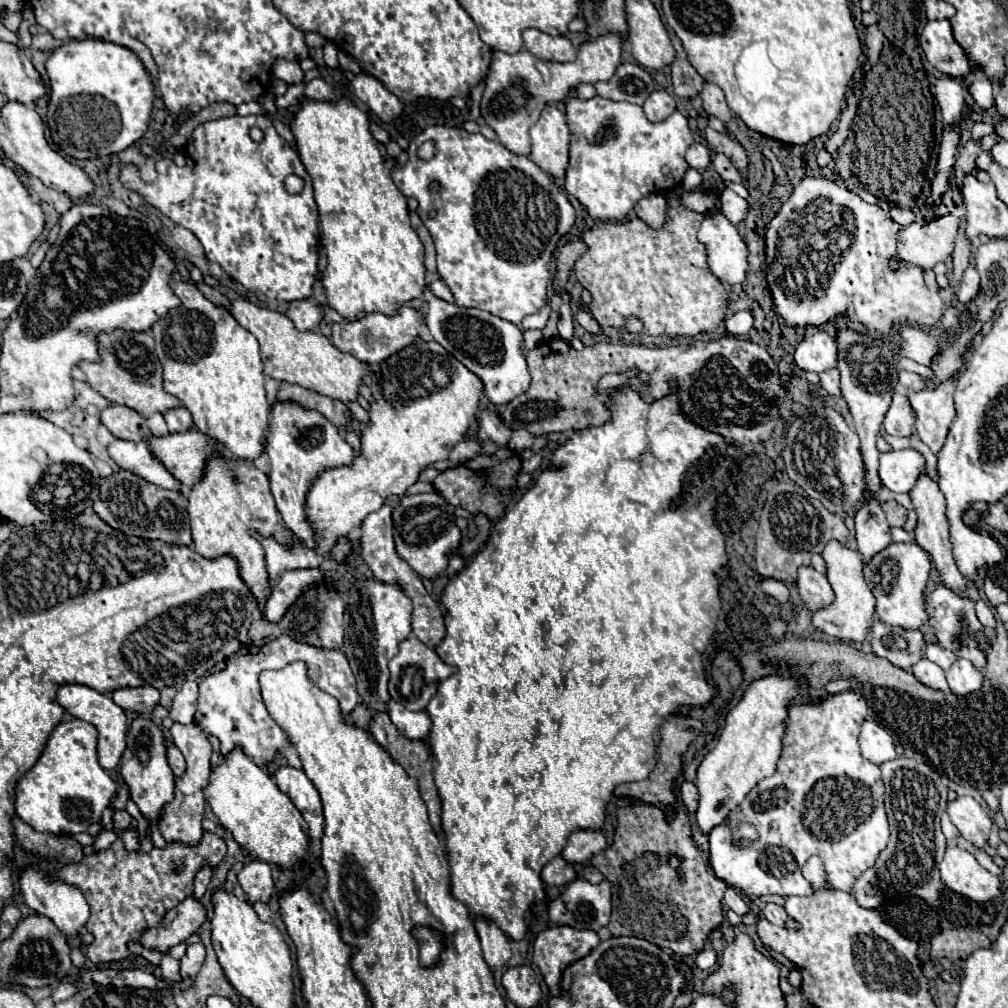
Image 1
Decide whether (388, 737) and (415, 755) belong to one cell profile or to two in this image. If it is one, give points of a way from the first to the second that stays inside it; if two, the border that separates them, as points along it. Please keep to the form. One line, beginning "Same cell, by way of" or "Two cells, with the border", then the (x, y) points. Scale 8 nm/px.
Same cell, by way of (400, 751)

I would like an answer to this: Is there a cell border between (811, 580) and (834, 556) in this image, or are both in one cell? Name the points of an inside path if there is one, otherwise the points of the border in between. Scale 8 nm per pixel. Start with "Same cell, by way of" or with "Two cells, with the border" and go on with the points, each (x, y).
Two cells, with the border (813, 613), (821, 610), (821, 608), (830, 606), (835, 601), (835, 591), (832, 589), (831, 584), (829, 584), (826, 574)

